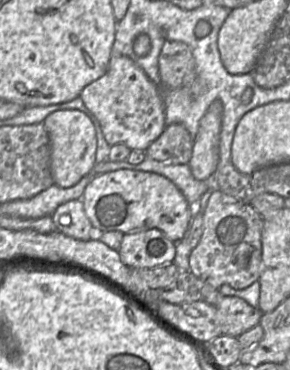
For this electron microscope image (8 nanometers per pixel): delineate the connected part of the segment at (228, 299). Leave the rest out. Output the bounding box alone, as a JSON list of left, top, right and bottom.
[215,296,263,338]

